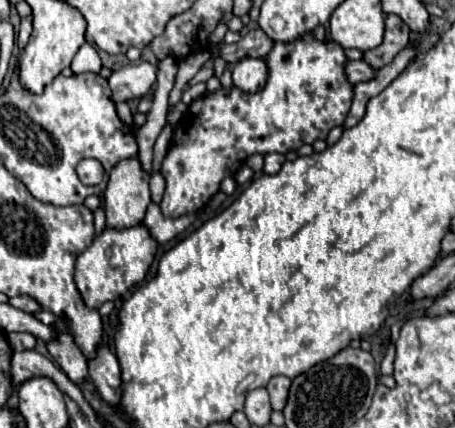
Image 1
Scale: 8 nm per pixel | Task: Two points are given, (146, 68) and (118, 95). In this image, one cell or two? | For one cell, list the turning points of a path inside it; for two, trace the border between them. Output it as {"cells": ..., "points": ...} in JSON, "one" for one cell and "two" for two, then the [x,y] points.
{"cells":"one","points":[[120,83]]}

